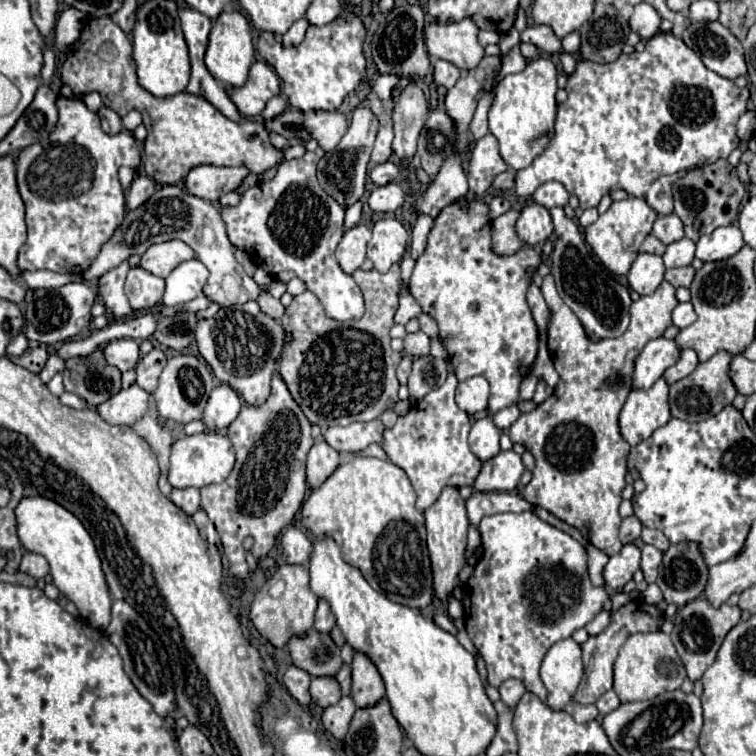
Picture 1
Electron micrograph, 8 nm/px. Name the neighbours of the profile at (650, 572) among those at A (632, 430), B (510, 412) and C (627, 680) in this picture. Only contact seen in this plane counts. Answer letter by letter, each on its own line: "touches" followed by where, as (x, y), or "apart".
A: apart
B: apart
C: apart

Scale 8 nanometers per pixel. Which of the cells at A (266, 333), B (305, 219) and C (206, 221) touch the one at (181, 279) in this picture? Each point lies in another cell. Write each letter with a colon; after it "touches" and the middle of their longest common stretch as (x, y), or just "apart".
A: apart
B: apart
C: touches (208, 272)

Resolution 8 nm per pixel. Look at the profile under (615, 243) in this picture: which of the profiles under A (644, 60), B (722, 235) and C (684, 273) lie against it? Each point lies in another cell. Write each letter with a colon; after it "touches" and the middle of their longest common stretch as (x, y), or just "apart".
A: touches (646, 202)
B: apart
C: apart

